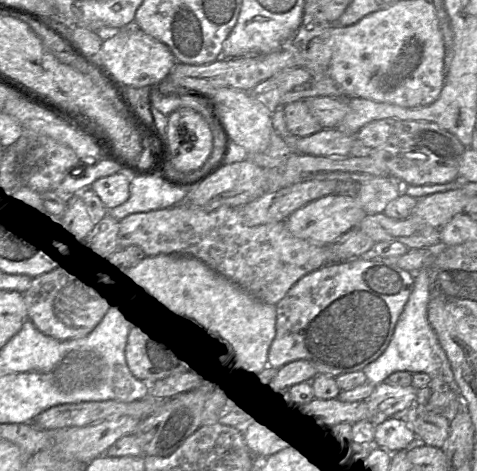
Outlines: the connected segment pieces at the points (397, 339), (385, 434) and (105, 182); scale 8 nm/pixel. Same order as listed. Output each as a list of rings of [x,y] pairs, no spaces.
[[[424,267],[414,274],[414,287],[396,324],[392,339],[386,350],[362,371],[367,382],[373,385],[384,383],[394,372],[407,371],[411,374],[426,373],[442,376],[453,391],[458,393],[458,385],[453,375],[448,358],[442,349],[436,333],[428,321],[428,303],[430,300],[431,269]]]
[[[401,416],[375,423],[375,444],[391,452],[408,450],[418,443],[417,436]]]
[[[120,172],[95,180],[91,189],[100,198],[107,209],[123,204],[130,196],[131,176]]]

